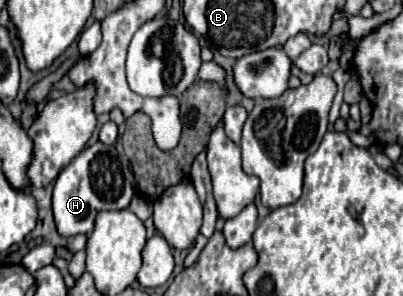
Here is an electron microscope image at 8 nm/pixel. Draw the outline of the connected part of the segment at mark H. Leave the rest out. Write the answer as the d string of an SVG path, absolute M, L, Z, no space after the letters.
M102 142L86 146L64 170L60 170L54 182L52 210L56 228L64 238L72 238L76 234L90 234L94 228L94 218L100 210L124 210L128 208L132 196L132 170L126 156L118 156L116 146L108 146Z

